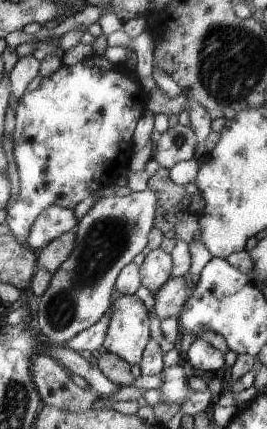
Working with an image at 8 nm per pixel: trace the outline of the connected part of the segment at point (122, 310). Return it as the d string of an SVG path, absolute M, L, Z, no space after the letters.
M123 295L113 302L104 349L131 366L138 365L150 337L150 314L140 298Z

